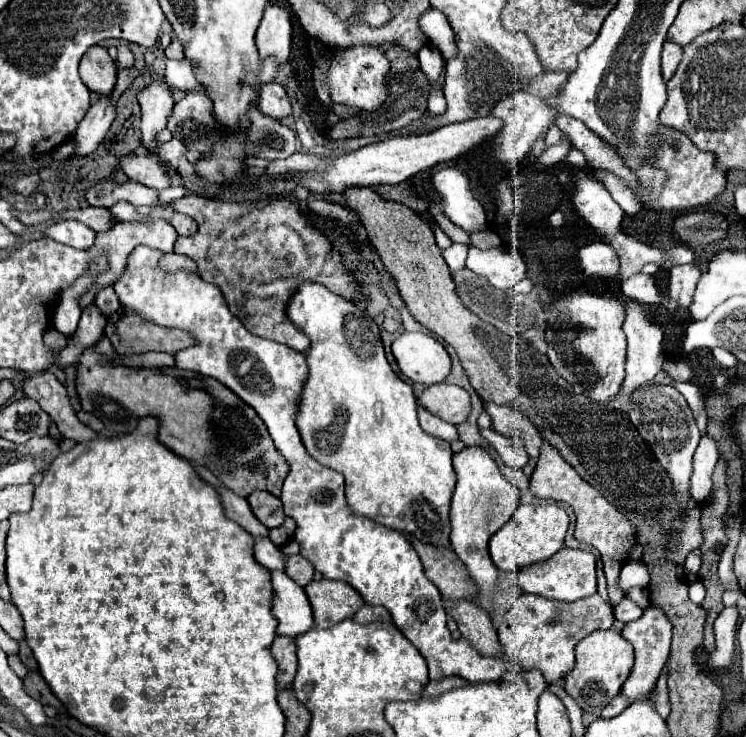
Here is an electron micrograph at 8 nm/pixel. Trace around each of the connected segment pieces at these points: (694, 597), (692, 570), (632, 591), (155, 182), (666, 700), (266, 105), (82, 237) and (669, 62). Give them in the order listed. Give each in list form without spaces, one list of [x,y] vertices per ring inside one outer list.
[[[700,581],[690,583],[688,585],[689,597],[692,602],[700,605],[705,598],[706,590]]]
[[[694,549],[694,551],[688,553],[684,567],[686,567],[686,571],[688,571],[690,575],[696,575],[696,573],[698,573],[698,569],[700,569],[700,551],[698,551],[698,549]]]
[[[630,587],[630,589],[626,591],[626,597],[628,597],[630,601],[634,601],[636,605],[640,605],[642,609],[646,609],[646,607],[650,605],[648,593],[646,593],[646,589],[642,589],[642,587]]]
[[[132,153],[132,155],[122,157],[120,169],[132,181],[142,183],[146,187],[152,187],[152,189],[158,189],[158,191],[168,187],[168,175],[166,175],[164,165],[160,165],[160,161],[156,161],[148,153]]]
[[[663,667],[656,684],[656,694],[654,696],[654,708],[658,709],[662,719],[668,719],[671,712],[670,698],[667,687],[668,667]]]
[[[278,83],[262,85],[260,91],[258,91],[258,103],[256,105],[258,105],[258,109],[262,113],[272,115],[274,119],[282,119],[282,117],[292,113],[292,107],[290,107],[290,101],[286,97],[286,91]]]
[[[60,221],[60,223],[48,225],[44,235],[76,249],[88,249],[94,245],[96,233],[80,221]]]
[[[666,41],[664,43],[664,49],[662,49],[662,75],[664,75],[666,81],[676,71],[680,59],[682,59],[682,45],[672,43],[672,41]]]

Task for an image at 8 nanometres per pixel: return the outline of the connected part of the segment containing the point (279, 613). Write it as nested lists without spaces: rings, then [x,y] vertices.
[[[272,571],[274,597],[270,611],[278,619],[278,635],[296,637],[314,625],[310,603],[300,585],[296,585],[286,573]]]

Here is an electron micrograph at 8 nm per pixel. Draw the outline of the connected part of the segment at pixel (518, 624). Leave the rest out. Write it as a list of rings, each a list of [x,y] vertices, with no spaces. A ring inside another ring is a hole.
[[[524,593],[506,611],[498,625],[498,639],[504,647],[508,663],[520,665],[522,669],[540,669],[546,683],[556,683],[574,665],[574,647],[580,639],[596,629],[610,629],[614,625],[612,605],[606,603],[598,593],[580,599],[576,603],[552,601],[540,595]]]

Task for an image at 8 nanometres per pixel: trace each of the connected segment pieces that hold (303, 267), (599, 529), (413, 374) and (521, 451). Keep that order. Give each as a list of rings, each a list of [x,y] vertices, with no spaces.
[[[186,195],[176,199],[172,207],[178,213],[194,217],[198,223],[196,235],[178,237],[174,253],[198,263],[198,275],[222,289],[230,311],[258,337],[272,339],[302,353],[308,349],[308,339],[284,317],[284,305],[292,289],[304,279],[322,283],[350,301],[358,301],[360,297],[356,293],[358,283],[342,265],[340,253],[328,249],[326,237],[306,223],[294,201],[224,203],[202,195]]]
[[[542,441],[540,457],[538,457],[534,473],[530,477],[530,491],[536,497],[562,501],[562,503],[568,503],[574,509],[574,515],[576,515],[574,537],[576,537],[576,541],[588,543],[588,545],[592,545],[592,547],[596,547],[600,551],[602,563],[604,563],[604,573],[606,573],[606,581],[608,581],[610,603],[618,605],[624,599],[622,589],[618,589],[618,575],[620,575],[622,565],[630,559],[630,551],[636,545],[636,529],[628,521],[628,517],[620,509],[616,509],[612,503],[608,503],[606,497],[596,487],[592,487],[588,481],[584,481],[574,471],[574,467],[568,465],[562,459],[562,455],[548,441]]]
[[[404,331],[394,339],[392,353],[400,371],[416,383],[434,385],[444,381],[450,373],[450,357],[444,345],[432,335]]]
[[[482,429],[480,435],[496,449],[496,453],[504,459],[504,463],[512,469],[522,469],[528,461],[528,453],[522,445],[522,441],[512,439],[512,437],[504,437],[492,429]]]

